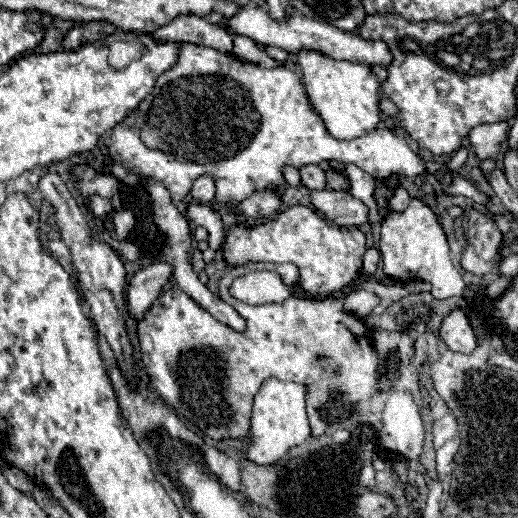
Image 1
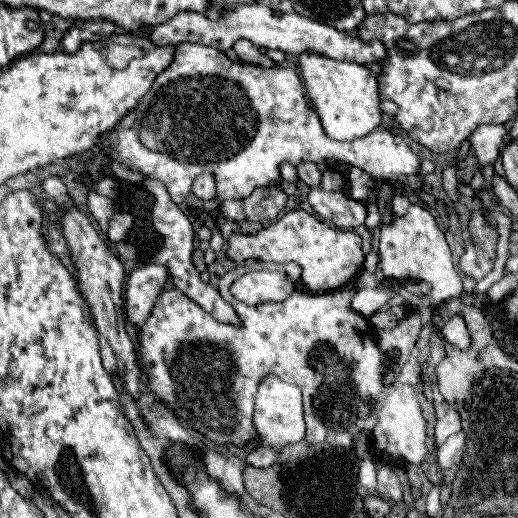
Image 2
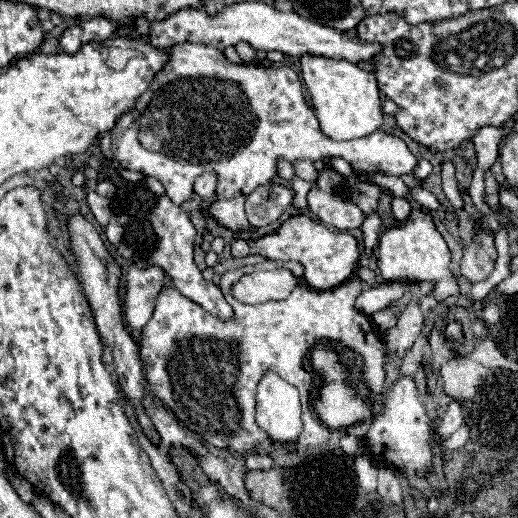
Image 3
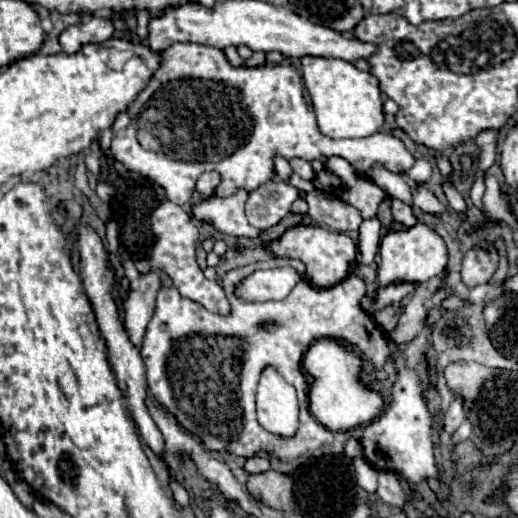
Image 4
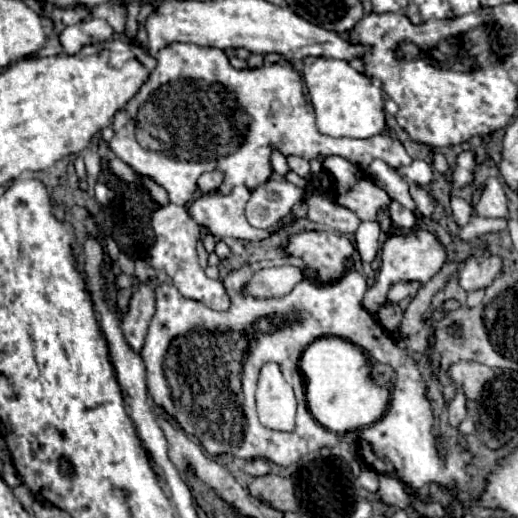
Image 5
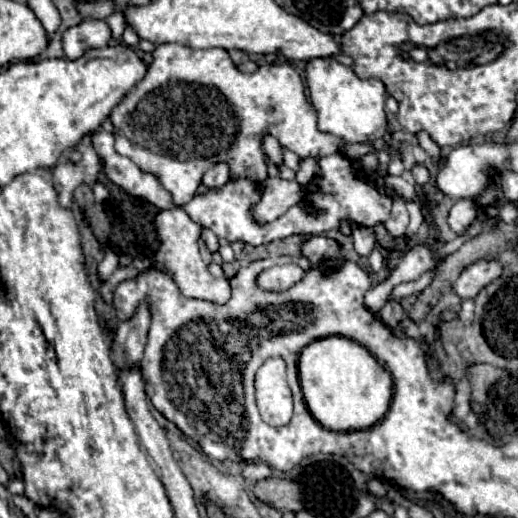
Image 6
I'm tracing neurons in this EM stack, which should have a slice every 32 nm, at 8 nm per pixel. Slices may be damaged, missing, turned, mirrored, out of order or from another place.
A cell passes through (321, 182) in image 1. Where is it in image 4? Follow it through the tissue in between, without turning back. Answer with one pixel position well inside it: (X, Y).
(303, 168)

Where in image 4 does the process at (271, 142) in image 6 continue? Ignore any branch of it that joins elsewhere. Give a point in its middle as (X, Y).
(282, 167)

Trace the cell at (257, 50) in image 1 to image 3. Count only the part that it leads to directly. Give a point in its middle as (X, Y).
(248, 54)

